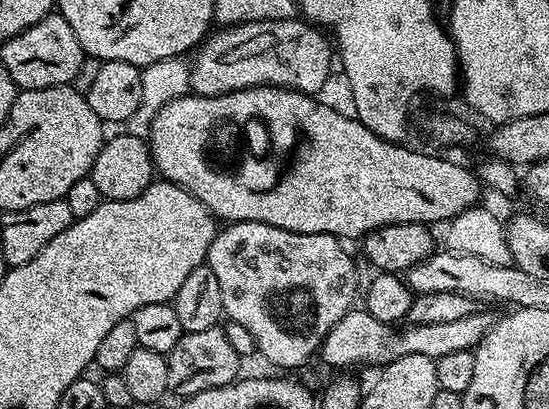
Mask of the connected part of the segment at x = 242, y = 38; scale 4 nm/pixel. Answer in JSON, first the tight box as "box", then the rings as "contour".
{"box":[189,19,335,97],"contour":[[[304,19],[245,21],[216,31],[196,50],[197,62],[191,65],[189,86],[198,97],[214,97],[256,85],[278,85],[317,95],[328,83],[333,65],[335,69],[335,49],[330,38]]]}

